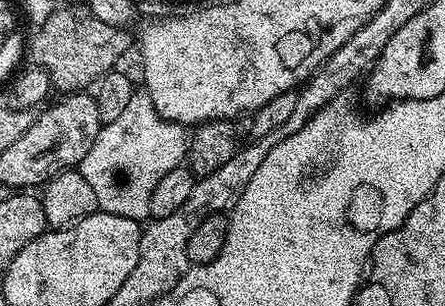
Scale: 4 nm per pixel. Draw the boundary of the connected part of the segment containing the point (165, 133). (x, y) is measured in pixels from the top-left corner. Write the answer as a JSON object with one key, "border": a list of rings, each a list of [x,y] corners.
{"border":[[[134,90],[127,109],[115,121],[104,124],[95,137],[95,145],[87,149],[87,157],[79,164],[83,177],[95,192],[100,210],[138,221],[150,218],[151,193],[159,180],[187,159],[187,131],[180,123],[164,119],[155,109],[149,92]]]}

